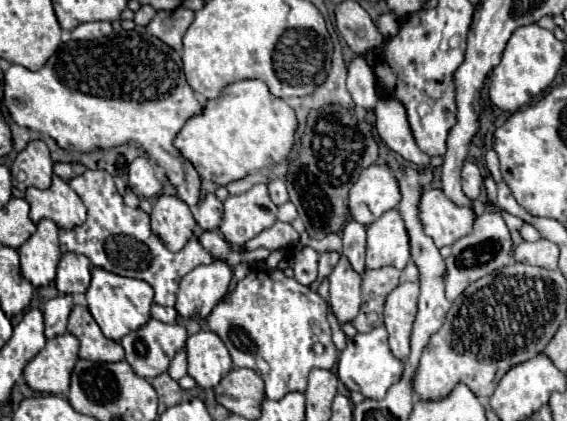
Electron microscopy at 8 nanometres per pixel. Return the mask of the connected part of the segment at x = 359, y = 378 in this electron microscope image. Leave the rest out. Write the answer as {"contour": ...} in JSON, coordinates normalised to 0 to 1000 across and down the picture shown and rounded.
{"contour":[[[677,774],[660,779],[649,793],[628,793],[624,803],[614,803],[614,822],[607,836],[600,836],[596,855],[596,898],[617,931],[635,931],[642,945],[674,950],[681,941],[681,926],[705,903],[713,884],[713,865],[691,846],[684,827],[684,789]]]}

